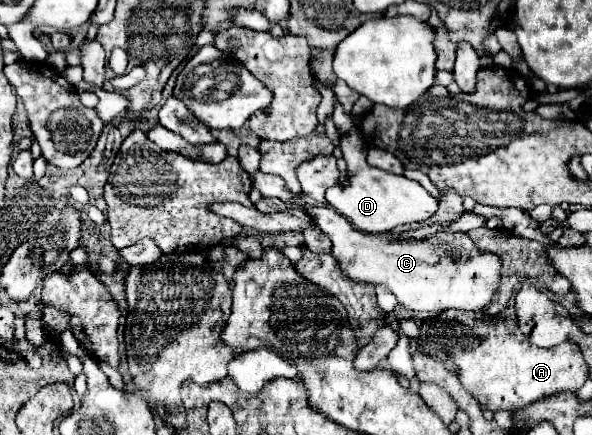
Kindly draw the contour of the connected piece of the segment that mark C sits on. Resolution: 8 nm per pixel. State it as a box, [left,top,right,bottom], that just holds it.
[307,208,501,312]

